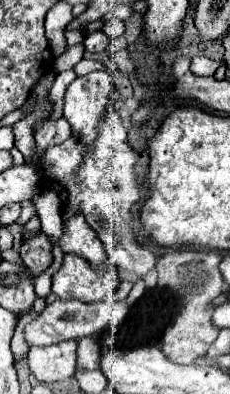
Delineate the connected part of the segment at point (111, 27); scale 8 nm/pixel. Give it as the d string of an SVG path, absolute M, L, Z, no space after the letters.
M110 17L110 19L106 21L106 25L104 25L104 33L106 33L110 39L118 39L118 37L122 37L122 33L124 33L124 23L122 23L120 19L116 19L116 17Z

